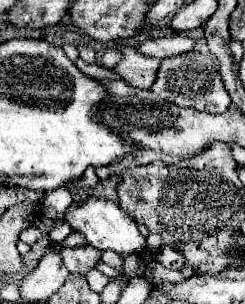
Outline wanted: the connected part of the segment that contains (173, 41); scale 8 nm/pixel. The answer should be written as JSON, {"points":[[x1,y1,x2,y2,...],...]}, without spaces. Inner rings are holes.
{"points":[[169,35,169,37,157,37,157,39,145,39,143,43,137,45,137,49,143,55,149,57,177,57,183,53,189,53,191,49,195,49,195,39,185,37,185,35]]}

